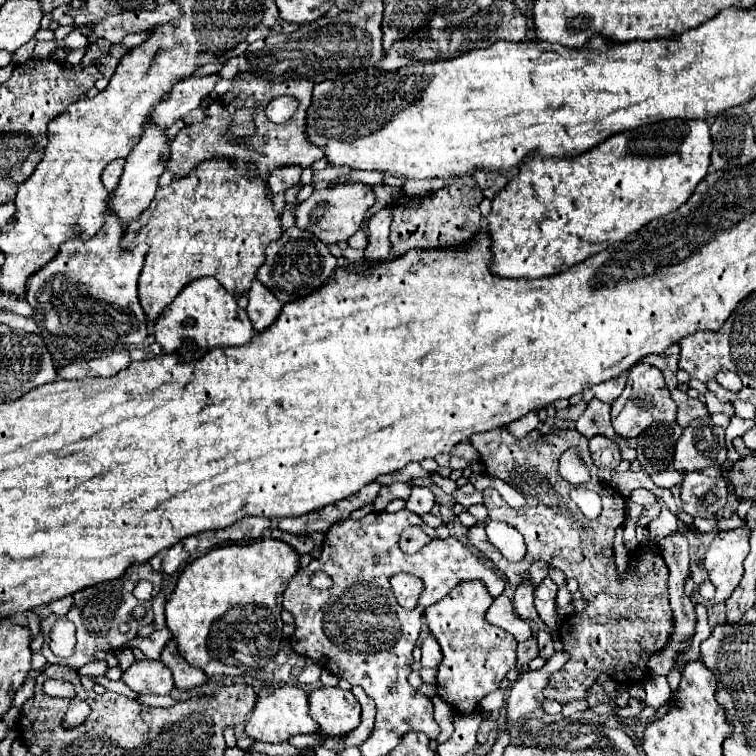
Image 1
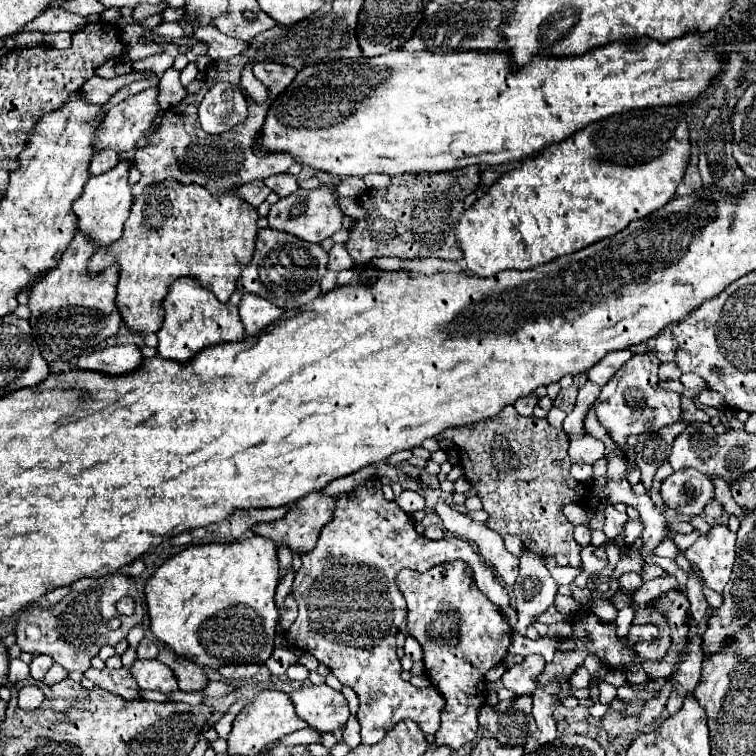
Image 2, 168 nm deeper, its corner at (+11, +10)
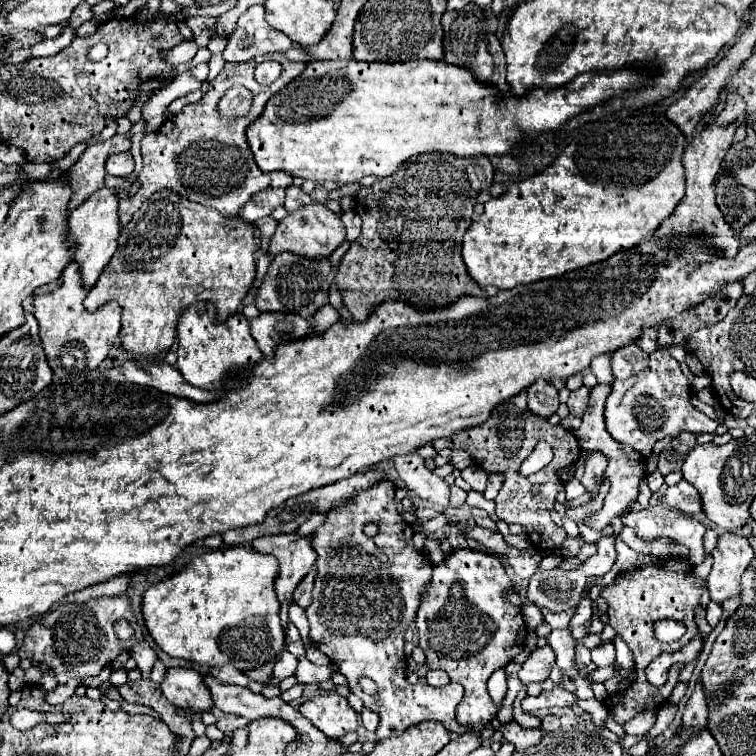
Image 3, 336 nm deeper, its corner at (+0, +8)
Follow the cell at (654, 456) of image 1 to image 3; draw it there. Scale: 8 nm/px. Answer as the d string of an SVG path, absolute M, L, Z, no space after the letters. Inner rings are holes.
M681 432L677 438L673 438L661 452L659 452L659 464L657 470L665 476L673 470L681 470L685 456L689 454L689 450L695 446L697 442L697 434L693 432Z

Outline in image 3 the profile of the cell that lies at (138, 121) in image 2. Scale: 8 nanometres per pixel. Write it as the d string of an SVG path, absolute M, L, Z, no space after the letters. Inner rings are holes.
M115 134L109 140L91 144L79 158L75 166L67 170L71 176L71 186L73 186L73 198L69 210L85 202L95 190L103 188L105 180L105 162L107 156L115 152L129 152L131 150L131 136L129 134Z

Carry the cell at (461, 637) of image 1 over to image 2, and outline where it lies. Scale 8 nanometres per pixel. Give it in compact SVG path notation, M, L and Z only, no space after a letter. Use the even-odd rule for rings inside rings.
M462 560L440 564L424 574L402 570L398 574L398 586L408 602L408 632L424 650L426 676L446 698L434 746L450 746L452 750L458 750L476 738L478 710L486 704L486 696L480 696L484 674L508 654L512 628L506 618L502 618L500 608L478 590L472 570ZM452 622L458 624L456 638L452 636Z

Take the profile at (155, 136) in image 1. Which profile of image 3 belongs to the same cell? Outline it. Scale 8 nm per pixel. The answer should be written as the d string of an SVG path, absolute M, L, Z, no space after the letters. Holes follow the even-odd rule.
M101 188L91 198L87 198L83 202L83 206L75 208L69 216L69 234L71 234L71 240L75 240L79 244L77 252L73 254L73 260L79 262L79 266L81 266L83 284L87 288L91 288L97 282L101 270L107 266L107 262L111 260L111 256L117 250L117 240L121 234L117 190L115 188Z

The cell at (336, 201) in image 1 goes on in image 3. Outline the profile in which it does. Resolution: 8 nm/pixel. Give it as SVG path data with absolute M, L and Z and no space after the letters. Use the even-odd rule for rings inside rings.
M311 202L307 206L301 206L299 210L289 212L277 226L277 232L273 234L269 242L269 254L279 254L283 250L317 258L317 256L331 256L333 250L345 240L345 226L339 218L339 214L331 212L325 204L321 202Z

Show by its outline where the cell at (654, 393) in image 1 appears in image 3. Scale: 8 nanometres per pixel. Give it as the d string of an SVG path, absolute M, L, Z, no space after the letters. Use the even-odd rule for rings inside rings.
M655 350L649 354L649 366L633 378L613 382L613 390L605 402L605 422L609 434L633 446L643 456L651 454L657 440L665 436L679 436L681 432L715 432L717 422L701 414L691 406L691 386L685 380L679 362L669 356L667 350Z

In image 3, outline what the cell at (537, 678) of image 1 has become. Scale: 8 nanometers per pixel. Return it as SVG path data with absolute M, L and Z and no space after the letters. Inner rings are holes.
M543 646L537 648L535 652L529 654L529 658L525 660L523 668L517 672L517 678L529 686L529 684L541 684L549 678L549 672L555 664L555 654L551 650L551 646Z

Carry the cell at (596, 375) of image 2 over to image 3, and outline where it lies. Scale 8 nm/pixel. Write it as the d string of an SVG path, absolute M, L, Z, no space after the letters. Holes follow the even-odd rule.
M637 344L623 346L623 350L615 350L611 354L611 368L617 380L627 380L629 376L641 372L649 362L649 354L645 354Z

